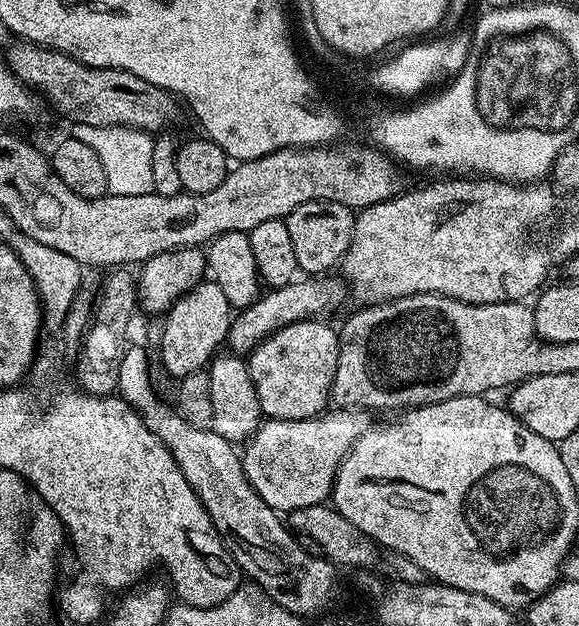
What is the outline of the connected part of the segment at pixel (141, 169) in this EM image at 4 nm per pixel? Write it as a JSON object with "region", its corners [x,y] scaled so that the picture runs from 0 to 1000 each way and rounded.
{"region":[[[128,198],[119,208],[121,219],[154,230],[174,262],[181,267],[185,308],[202,313],[244,313],[264,305],[263,254],[269,222],[252,208],[228,201],[162,201],[161,198]]]}

